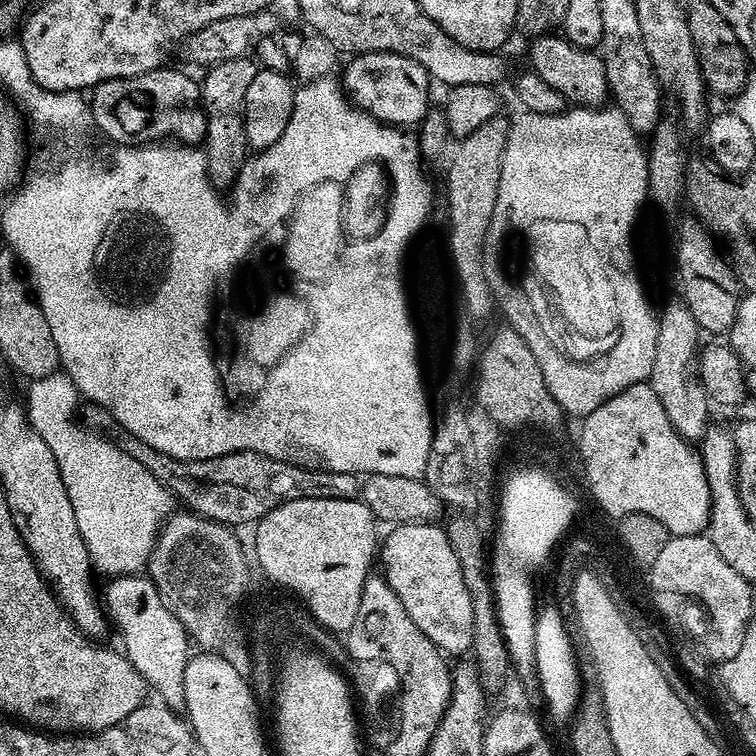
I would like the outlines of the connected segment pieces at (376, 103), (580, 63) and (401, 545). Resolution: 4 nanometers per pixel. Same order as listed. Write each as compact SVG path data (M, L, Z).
M361 52L353 55L344 68L342 87L349 100L375 120L393 126L416 126L428 115L428 71L414 58L393 52Z
M545 34L531 41L532 49L528 56L532 59L531 71L547 85L558 90L569 105L582 108L598 108L609 99L606 66L599 51L579 48L560 34Z
M436 522L396 524L395 527L391 529L393 532L390 533L385 540L383 537L382 547L378 552L378 560L379 563L384 563L382 575L387 578L389 586L394 590L394 594L398 594L402 606L406 606L406 614L410 614L410 618L414 618L414 626L418 626L418 630L422 630L422 634L426 634L426 638L430 638L430 642L434 642L436 647L440 649L441 653L447 654L449 657L460 656L463 652L468 654L472 651L472 639L474 638L474 609L471 606L470 593L462 578L462 569L458 562L458 556L455 554L454 547L452 547L448 541L445 529L441 526L439 528L439 526L440 524Z

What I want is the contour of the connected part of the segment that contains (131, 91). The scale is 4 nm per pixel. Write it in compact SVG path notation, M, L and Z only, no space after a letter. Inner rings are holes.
M161 66L146 74L107 80L90 92L90 120L116 146L150 144L171 138L181 144L199 145L206 134L200 103L200 84L176 68Z

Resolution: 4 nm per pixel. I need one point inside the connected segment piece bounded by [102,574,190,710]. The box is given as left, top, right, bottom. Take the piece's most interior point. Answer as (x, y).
(155, 642)

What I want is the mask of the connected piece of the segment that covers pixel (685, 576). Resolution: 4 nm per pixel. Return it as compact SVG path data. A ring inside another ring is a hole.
M704 534L672 536L665 549L650 565L650 572L666 572L670 576L670 588L692 592L700 596L715 616L716 631L719 632L716 652L709 656L711 661L721 664L739 652L747 632L752 614L751 583L744 578L715 549L711 539Z

